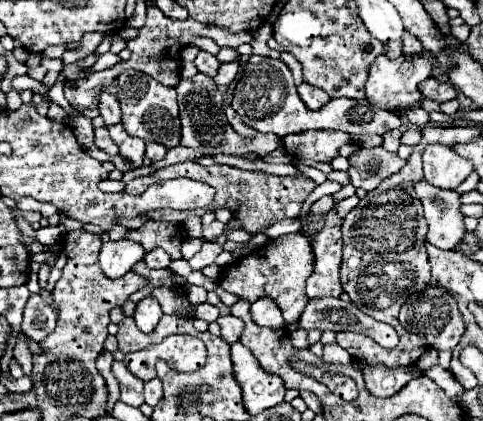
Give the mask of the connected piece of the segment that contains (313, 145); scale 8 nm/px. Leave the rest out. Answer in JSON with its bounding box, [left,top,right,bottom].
[284,131,350,161]

